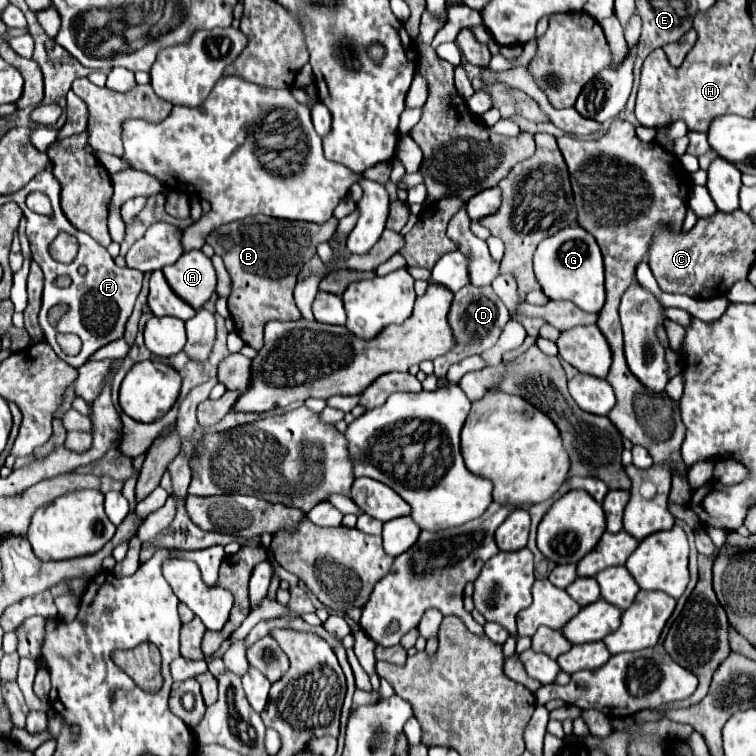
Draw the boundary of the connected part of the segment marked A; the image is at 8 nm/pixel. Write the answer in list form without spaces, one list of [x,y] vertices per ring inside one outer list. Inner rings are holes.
[[[188,251],[162,271],[174,293],[194,309],[200,309],[216,289],[216,271],[202,251]]]

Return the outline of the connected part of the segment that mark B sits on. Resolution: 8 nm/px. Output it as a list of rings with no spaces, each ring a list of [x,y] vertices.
[[[246,217],[216,229],[206,243],[210,243],[224,259],[224,265],[232,277],[232,295],[228,299],[228,309],[236,325],[236,333],[242,341],[256,351],[264,343],[264,325],[272,319],[276,321],[298,321],[302,319],[292,291],[300,269],[316,255],[318,235],[326,243],[336,233],[338,219],[332,217],[324,225],[312,225],[304,221],[280,221],[276,217]]]

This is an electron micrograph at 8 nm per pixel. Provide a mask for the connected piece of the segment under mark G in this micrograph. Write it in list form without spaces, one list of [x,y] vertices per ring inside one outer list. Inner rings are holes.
[[[580,225],[546,237],[534,255],[534,275],[546,297],[566,297],[582,311],[598,313],[604,305],[604,263],[596,239]]]

